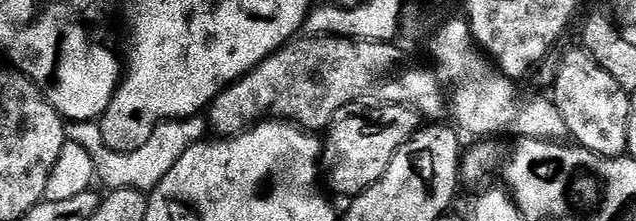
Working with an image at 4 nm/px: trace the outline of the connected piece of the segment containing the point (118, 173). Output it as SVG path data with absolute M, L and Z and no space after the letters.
M203 115L181 117L177 121L162 121L153 131L153 135L145 139L140 149L132 153L118 153L104 146L103 132L99 130L95 121L72 121L67 125L67 140L77 143L89 153L98 184L107 185L108 190L142 189L150 191L154 189L157 183L161 183L161 179L165 179L165 175L169 175L169 171L173 171L177 159L181 159L181 155L185 155L189 147L198 145L204 140L208 133L207 118Z

